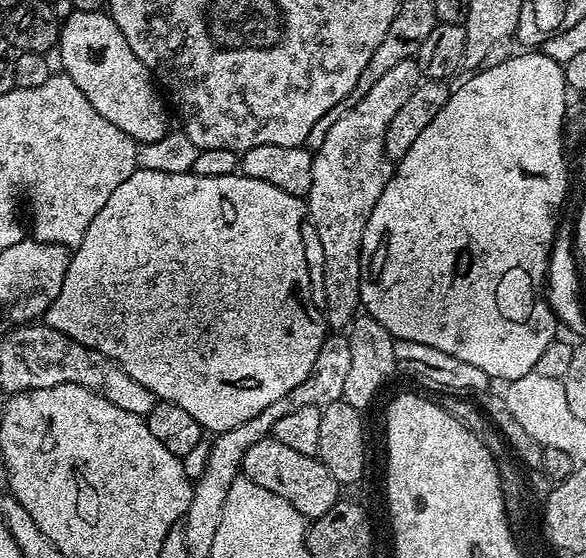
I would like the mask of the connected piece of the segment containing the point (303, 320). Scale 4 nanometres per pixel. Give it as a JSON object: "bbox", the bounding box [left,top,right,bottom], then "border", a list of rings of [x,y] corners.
{"bbox":[42,167,326,433],"border":[[[140,167],[140,168],[139,168],[139,169],[138,169],[138,170],[136,170],[136,171],[135,171],[135,172],[134,172],[134,173],[130,173],[130,177],[126,177],[126,181],[122,181],[122,185],[118,185],[118,189],[114,189],[114,193],[110,193],[110,197],[109,197],[109,198],[108,198],[108,200],[106,200],[106,205],[102,205],[102,209],[98,209],[98,217],[94,217],[94,221],[90,221],[90,225],[89,225],[89,226],[88,226],[88,227],[87,227],[87,229],[85,229],[85,231],[84,231],[84,235],[83,235],[83,237],[82,237],[82,238],[80,238],[80,241],[79,241],[79,243],[77,243],[77,244],[76,244],[76,246],[75,246],[75,248],[74,248],[74,250],[73,250],[73,251],[72,251],[72,252],[71,252],[71,255],[70,255],[70,258],[69,258],[69,260],[68,260],[68,268],[67,268],[67,269],[66,269],[66,277],[65,277],[65,278],[64,278],[64,280],[63,280],[63,281],[62,281],[62,289],[61,289],[61,290],[60,290],[60,292],[59,292],[59,293],[58,293],[58,297],[57,297],[57,298],[56,298],[56,301],[55,301],[55,302],[54,302],[54,303],[51,303],[51,304],[50,304],[50,306],[48,306],[48,311],[47,311],[47,312],[46,312],[46,313],[45,313],[45,314],[44,314],[44,315],[43,315],[43,317],[42,317],[42,319],[43,319],[43,322],[45,322],[45,323],[47,323],[47,324],[48,324],[48,326],[49,326],[49,327],[54,327],[54,328],[56,328],[56,329],[58,329],[58,330],[59,330],[59,331],[61,331],[61,332],[62,332],[62,333],[66,333],[66,334],[67,334],[67,335],[68,335],[68,336],[69,336],[69,337],[70,337],[70,338],[72,338],[72,339],[73,339],[73,340],[74,340],[74,341],[78,341],[78,342],[79,342],[79,343],[81,343],[81,344],[82,344],[82,345],[86,345],[86,346],[87,346],[87,347],[89,347],[89,348],[90,348],[90,349],[94,349],[94,350],[95,350],[95,351],[101,351],[101,353],[102,353],[102,354],[103,354],[103,355],[105,355],[105,356],[106,356],[106,357],[110,357],[110,358],[111,358],[111,359],[112,359],[112,360],[114,360],[114,362],[115,362],[115,363],[119,363],[119,364],[120,364],[120,366],[122,366],[122,367],[124,367],[124,368],[125,368],[125,369],[126,369],[126,373],[130,373],[130,377],[134,377],[134,381],[138,381],[138,382],[139,382],[139,383],[141,383],[141,384],[142,384],[142,385],[146,385],[146,389],[150,389],[150,393],[154,393],[154,394],[155,394],[155,395],[156,395],[156,397],[157,397],[157,400],[160,400],[160,401],[163,401],[163,402],[166,402],[166,403],[173,403],[173,404],[174,404],[174,405],[179,405],[179,406],[181,406],[181,408],[182,408],[182,409],[186,409],[186,413],[190,413],[190,417],[194,417],[194,421],[198,421],[198,425],[199,425],[199,426],[200,426],[200,427],[201,427],[201,428],[202,428],[202,429],[203,429],[203,430],[204,430],[204,431],[205,431],[205,432],[208,432],[208,431],[212,431],[212,432],[211,432],[211,433],[219,433],[219,432],[221,432],[221,431],[229,431],[229,430],[230,430],[230,429],[234,429],[234,428],[235,428],[235,427],[237,427],[237,426],[238,426],[238,425],[242,425],[242,421],[250,421],[250,417],[254,417],[254,416],[255,416],[255,415],[257,415],[257,413],[259,413],[259,412],[260,412],[260,411],[261,411],[261,410],[262,410],[262,409],[266,409],[266,405],[274,405],[274,401],[278,401],[278,400],[279,400],[279,399],[284,399],[284,398],[285,398],[285,397],[286,397],[286,393],[290,393],[290,389],[294,389],[294,388],[295,388],[295,387],[297,387],[297,386],[298,386],[298,385],[302,385],[302,381],[306,381],[306,377],[307,377],[307,376],[308,376],[308,375],[309,375],[309,374],[310,374],[310,373],[311,373],[311,371],[312,371],[312,370],[313,370],[313,369],[314,369],[314,365],[315,365],[315,364],[316,364],[316,362],[317,362],[317,361],[318,361],[318,353],[319,353],[319,352],[320,352],[320,350],[321,350],[321,349],[322,349],[322,345],[323,345],[323,344],[324,344],[324,341],[325,341],[325,338],[326,338],[326,330],[325,330],[325,331],[324,331],[324,327],[325,327],[325,328],[326,328],[326,319],[325,319],[325,316],[324,316],[324,315],[323,315],[323,317],[322,317],[322,316],[320,316],[320,311],[321,311],[321,308],[320,308],[320,307],[319,307],[319,306],[318,306],[318,303],[317,303],[317,307],[318,307],[318,308],[316,308],[316,303],[315,303],[315,301],[314,301],[314,300],[312,300],[312,275],[311,275],[311,273],[310,273],[310,272],[308,272],[308,251],[307,251],[307,249],[306,249],[306,248],[304,248],[304,227],[305,227],[305,231],[306,231],[306,207],[305,207],[305,204],[304,204],[304,203],[303,203],[303,202],[302,202],[302,199],[301,199],[301,196],[299,196],[299,195],[291,195],[291,194],[290,194],[290,193],[282,193],[282,189],[274,189],[274,185],[270,185],[270,184],[269,184],[269,183],[267,183],[267,182],[266,182],[266,181],[258,181],[258,180],[257,180],[257,179],[251,179],[251,178],[250,178],[250,177],[246,177],[246,176],[245,176],[245,175],[241,175],[241,174],[239,174],[239,173],[237,173],[237,174],[234,174],[234,175],[223,175],[223,176],[222,176],[222,177],[202,177],[202,176],[201,176],[201,175],[194,175],[194,174],[192,174],[192,172],[191,172],[191,171],[183,171],[183,172],[182,172],[182,173],[158,173],[158,172],[157,172],[157,171],[155,171],[155,170],[154,170],[154,169],[146,169],[146,168],[145,168],[145,167]]]}

